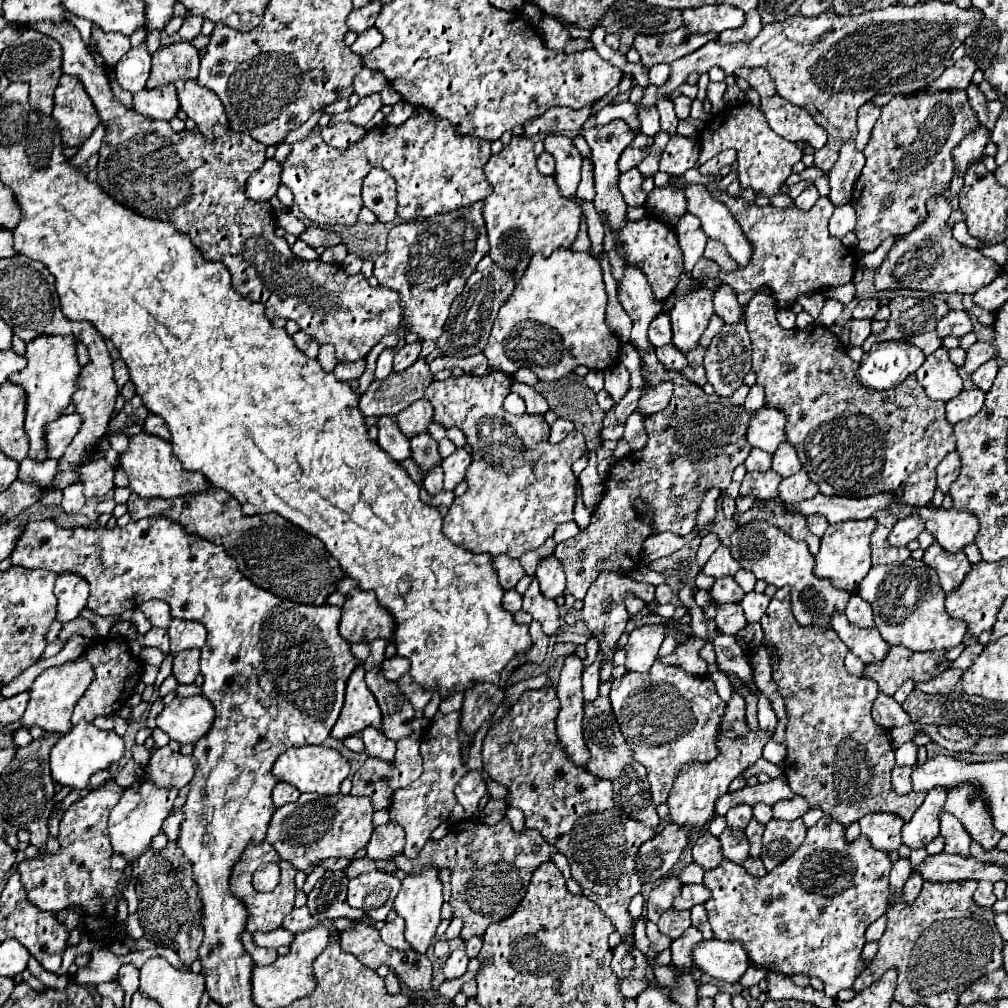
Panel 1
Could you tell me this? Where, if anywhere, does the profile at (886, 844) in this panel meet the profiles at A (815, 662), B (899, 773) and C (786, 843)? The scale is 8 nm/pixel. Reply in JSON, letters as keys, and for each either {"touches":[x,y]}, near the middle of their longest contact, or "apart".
{"A":{"touches":[884,811]},"B":"apart","C":"apart"}

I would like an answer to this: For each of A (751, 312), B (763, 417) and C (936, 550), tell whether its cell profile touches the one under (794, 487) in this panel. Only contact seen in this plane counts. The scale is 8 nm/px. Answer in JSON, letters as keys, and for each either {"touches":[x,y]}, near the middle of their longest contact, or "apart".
{"A":{"touches":[811,479]},"B":"apart","C":"apart"}

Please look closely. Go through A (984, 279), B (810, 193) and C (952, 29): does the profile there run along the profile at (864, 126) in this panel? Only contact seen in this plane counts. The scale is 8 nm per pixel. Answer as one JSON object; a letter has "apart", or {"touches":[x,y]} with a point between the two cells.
{"A":"apart","B":"apart","C":{"touches":[857,118]}}

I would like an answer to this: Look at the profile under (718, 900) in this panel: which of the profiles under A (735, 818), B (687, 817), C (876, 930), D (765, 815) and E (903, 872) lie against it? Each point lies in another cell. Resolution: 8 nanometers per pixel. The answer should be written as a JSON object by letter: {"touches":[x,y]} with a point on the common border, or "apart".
{"A":"apart","B":"apart","C":{"touches":[869,925]},"D":"apart","E":{"touches":[889,880]}}

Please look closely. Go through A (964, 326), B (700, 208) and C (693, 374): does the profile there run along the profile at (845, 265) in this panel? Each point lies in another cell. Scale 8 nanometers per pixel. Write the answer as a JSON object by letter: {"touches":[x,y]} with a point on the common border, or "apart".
{"A":"apart","B":{"touches":[731,215]},"C":"apart"}

